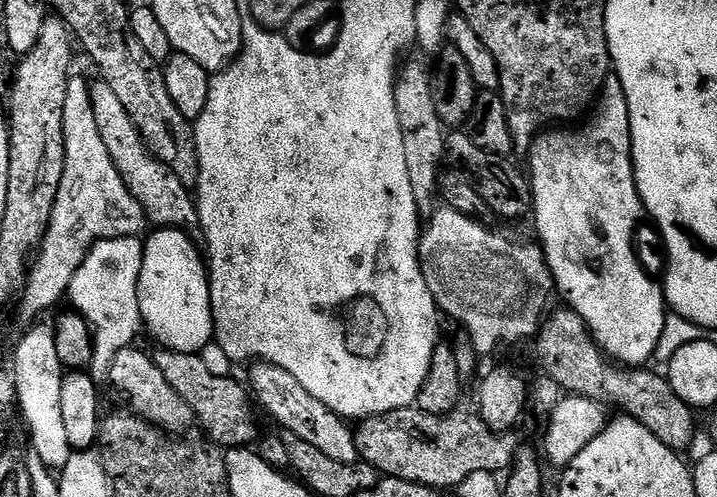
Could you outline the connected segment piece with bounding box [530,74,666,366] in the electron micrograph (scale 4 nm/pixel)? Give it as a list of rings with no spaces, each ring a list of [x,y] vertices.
[[[609,74],[604,79],[604,87],[598,96],[598,103],[595,105],[596,113],[587,117],[588,124],[576,128],[573,132],[556,132],[560,130],[545,130],[540,133],[532,142],[532,172],[530,171],[530,183],[532,185],[532,203],[534,205],[534,217],[536,216],[536,232],[538,243],[544,250],[544,258],[548,262],[548,269],[552,272],[554,288],[557,293],[564,295],[563,303],[577,312],[582,322],[588,327],[592,334],[592,341],[600,347],[601,352],[613,362],[619,362],[624,366],[644,366],[651,361],[656,354],[658,338],[660,337],[660,325],[664,323],[666,315],[666,301],[664,290],[654,290],[647,286],[640,274],[633,271],[630,254],[624,251],[624,230],[630,226],[631,220],[636,220],[639,212],[637,199],[640,192],[634,183],[634,169],[632,166],[632,135],[630,134],[630,106],[626,102],[626,94],[622,90],[622,82],[615,76]]]

